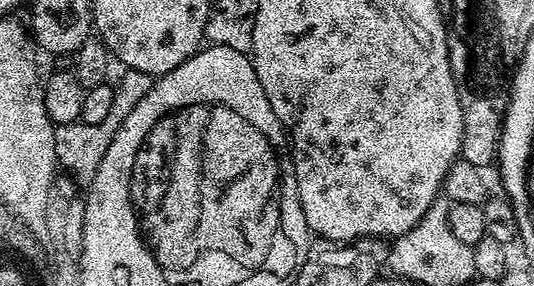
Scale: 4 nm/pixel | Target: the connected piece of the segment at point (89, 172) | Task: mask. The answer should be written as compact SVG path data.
M129 70L124 74L126 76L121 81L116 81L113 89L115 98L111 102L111 111L103 117L103 122L62 124L55 131L57 163L63 172L65 168L66 174L81 186L88 186L95 178L95 170L99 170L99 162L103 162L103 154L107 154L107 146L111 146L111 138L115 138L115 130L119 130L123 118L127 118L127 114L131 114L131 110L135 110L135 105L141 101L143 94L147 94L147 90L151 90L153 85L154 77L142 72Z

